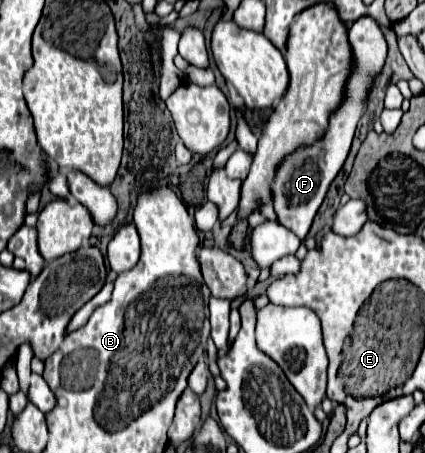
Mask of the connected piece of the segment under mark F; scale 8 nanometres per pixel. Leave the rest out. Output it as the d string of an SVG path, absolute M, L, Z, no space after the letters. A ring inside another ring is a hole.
M360 17L352 25L352 29L348 33L348 41L352 47L352 71L346 79L342 105L328 117L328 127L326 127L326 133L322 139L318 139L312 145L298 147L294 153L290 153L282 159L282 163L276 169L276 177L270 185L272 207L276 211L278 223L282 227L290 229L300 239L304 239L308 235L310 225L314 221L314 213L322 205L330 183L334 181L334 177L338 175L338 171L342 169L342 165L346 161L346 155L348 155L352 139L354 139L356 125L366 111L370 93L372 93L374 83L376 83L378 75L382 73L382 67L386 61L386 39L374 19Z

